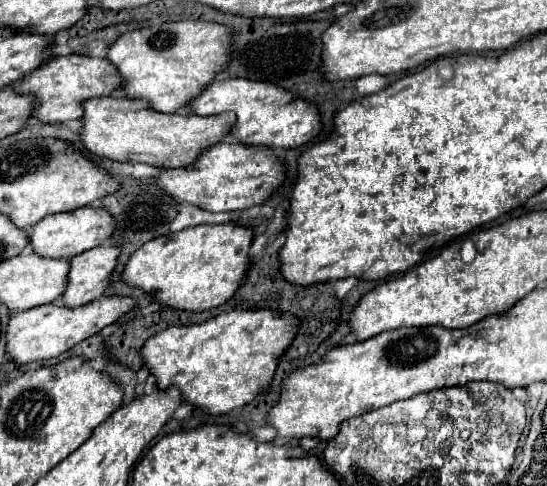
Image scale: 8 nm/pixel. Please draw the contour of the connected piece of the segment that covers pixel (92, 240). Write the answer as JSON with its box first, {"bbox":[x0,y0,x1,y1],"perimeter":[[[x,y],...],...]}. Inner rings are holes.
{"bbox":[28,206,114,260],"perimeter":[[[82,206],[78,210],[72,212],[62,212],[62,214],[54,214],[52,218],[42,218],[40,222],[36,222],[30,230],[28,230],[28,238],[32,244],[34,254],[42,256],[42,258],[58,258],[58,260],[68,260],[84,250],[102,246],[110,240],[114,230],[114,222],[112,216],[108,216],[108,212],[104,208],[96,208],[96,206]]]}

